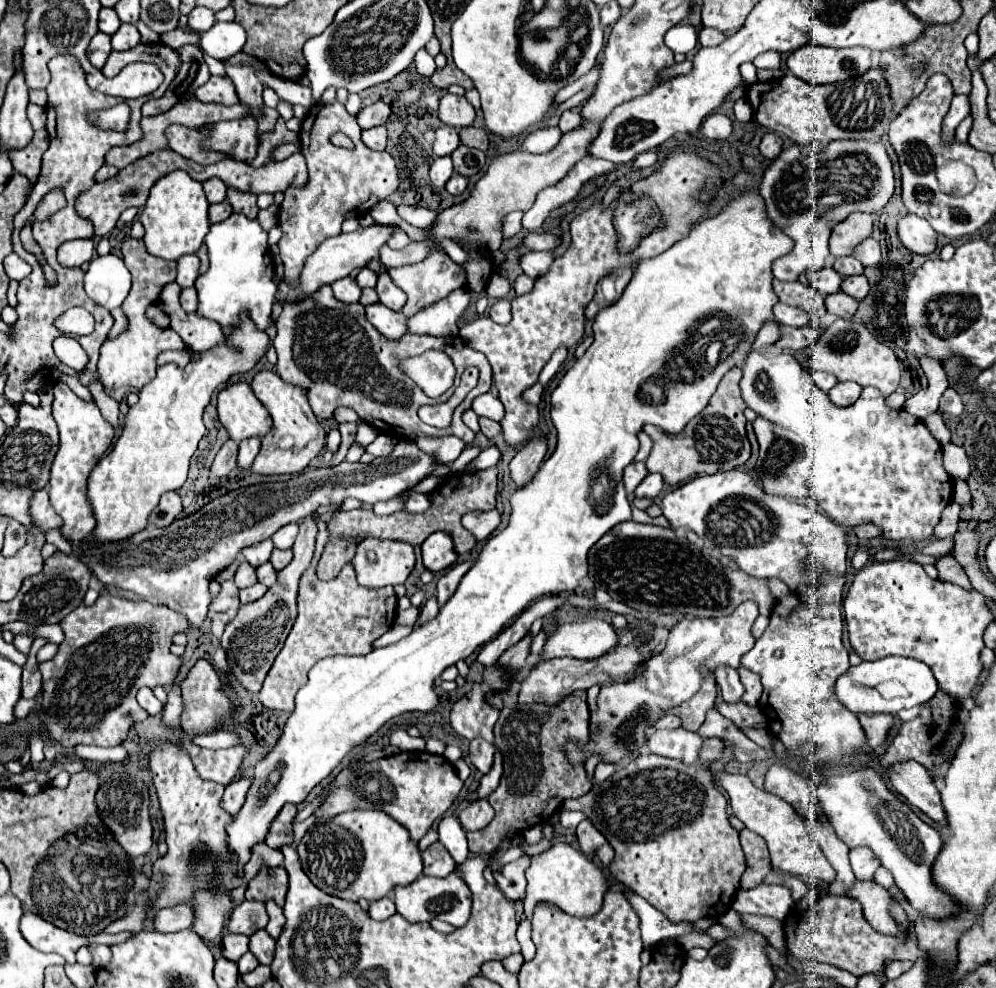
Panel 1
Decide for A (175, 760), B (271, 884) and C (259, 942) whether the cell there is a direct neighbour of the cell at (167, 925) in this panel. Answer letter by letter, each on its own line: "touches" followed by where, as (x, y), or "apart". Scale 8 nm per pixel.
A: touches (171, 906)
B: apart
C: apart

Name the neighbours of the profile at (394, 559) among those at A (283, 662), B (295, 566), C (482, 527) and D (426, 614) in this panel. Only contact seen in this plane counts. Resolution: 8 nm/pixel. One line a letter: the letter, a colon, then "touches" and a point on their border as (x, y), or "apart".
A: touches (363, 585)
B: apart
C: apart
D: apart

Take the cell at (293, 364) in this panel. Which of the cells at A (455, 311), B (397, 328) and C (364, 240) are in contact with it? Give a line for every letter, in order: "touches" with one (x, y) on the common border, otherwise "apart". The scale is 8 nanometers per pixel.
A: touches (432, 334)
B: touches (377, 329)
C: touches (307, 294)

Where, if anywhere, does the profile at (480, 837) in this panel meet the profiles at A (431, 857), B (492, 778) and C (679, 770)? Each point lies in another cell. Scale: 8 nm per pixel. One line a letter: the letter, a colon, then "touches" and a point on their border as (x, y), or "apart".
A: apart
B: touches (502, 772)
C: touches (572, 797)

